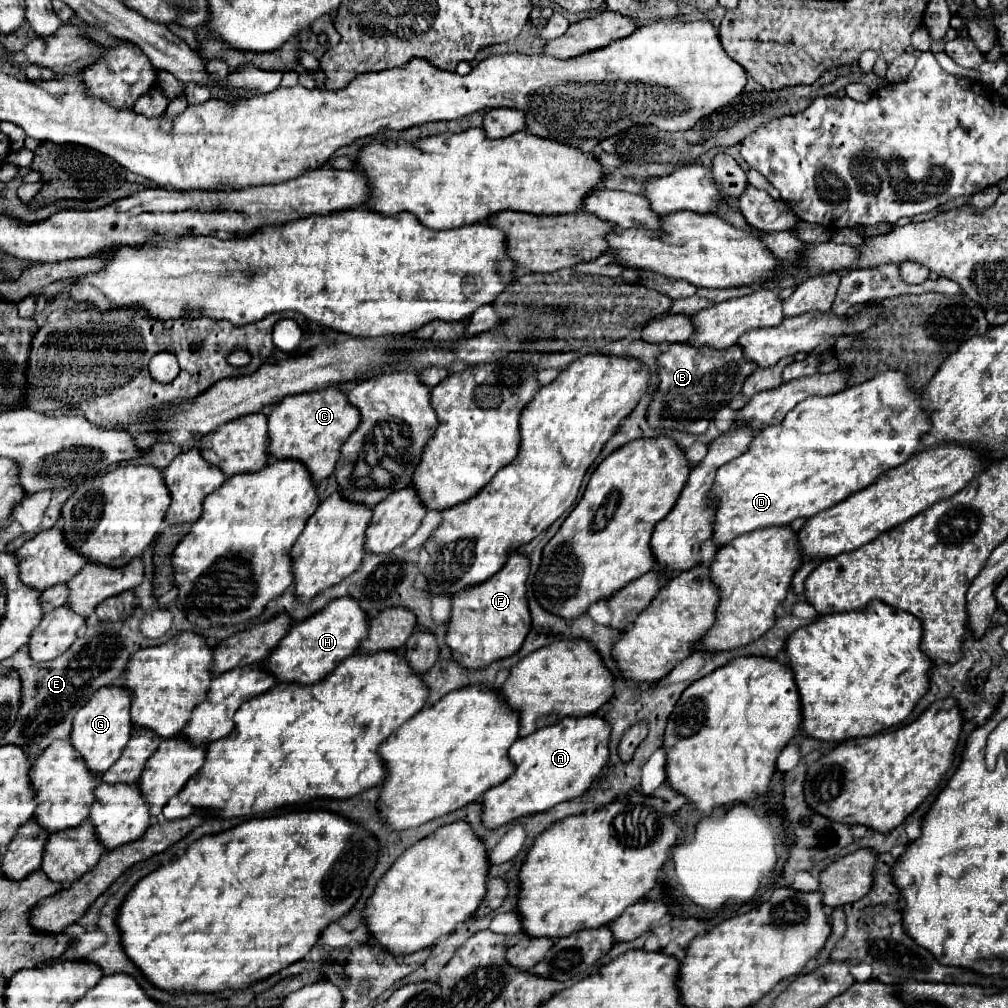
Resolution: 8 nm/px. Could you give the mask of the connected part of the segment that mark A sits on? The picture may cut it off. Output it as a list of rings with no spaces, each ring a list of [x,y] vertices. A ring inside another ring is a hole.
[[[597,715],[567,717],[557,725],[517,739],[509,749],[509,759],[515,763],[515,771],[505,783],[489,789],[481,797],[481,823],[487,829],[497,829],[519,817],[543,813],[557,803],[581,797],[605,767],[609,757],[607,743],[609,725]]]

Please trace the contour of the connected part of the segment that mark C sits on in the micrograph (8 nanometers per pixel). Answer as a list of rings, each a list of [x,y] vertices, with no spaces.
[[[335,387],[307,391],[307,393],[299,393],[299,395],[287,395],[273,407],[271,415],[267,417],[267,423],[269,423],[269,431],[267,431],[269,433],[269,451],[267,453],[269,453],[269,457],[275,457],[275,459],[301,461],[307,467],[313,481],[329,479],[337,465],[339,447],[345,443],[345,437],[349,437],[349,433],[353,433],[353,429],[357,429],[357,421],[361,421],[357,409],[353,409],[353,405],[349,405],[349,401],[345,401],[345,393]]]

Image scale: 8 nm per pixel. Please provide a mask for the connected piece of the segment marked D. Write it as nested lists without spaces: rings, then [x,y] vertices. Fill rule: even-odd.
[[[901,371],[879,373],[877,377],[835,395],[805,399],[789,411],[781,423],[761,429],[743,455],[717,471],[715,485],[709,491],[709,497],[715,501],[713,541],[723,547],[743,533],[773,525],[789,525],[799,517],[809,519],[815,513],[841,503],[849,495],[869,487],[881,473],[905,463],[915,453],[921,435],[925,435],[929,427],[931,423],[921,409],[919,393],[907,387],[907,377]]]

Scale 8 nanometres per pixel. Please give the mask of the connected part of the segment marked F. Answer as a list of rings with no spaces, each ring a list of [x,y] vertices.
[[[513,553],[497,577],[453,597],[445,645],[451,649],[451,657],[457,665],[465,669],[483,669],[493,661],[505,659],[519,651],[531,625],[525,597],[527,575],[529,559],[525,555]]]

